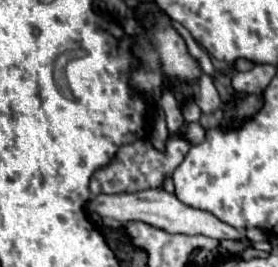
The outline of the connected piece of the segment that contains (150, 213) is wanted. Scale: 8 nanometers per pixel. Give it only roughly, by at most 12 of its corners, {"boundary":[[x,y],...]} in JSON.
{"boundary":[[164,187],[96,195],[102,219],[142,221],[168,233],[242,239]]}

